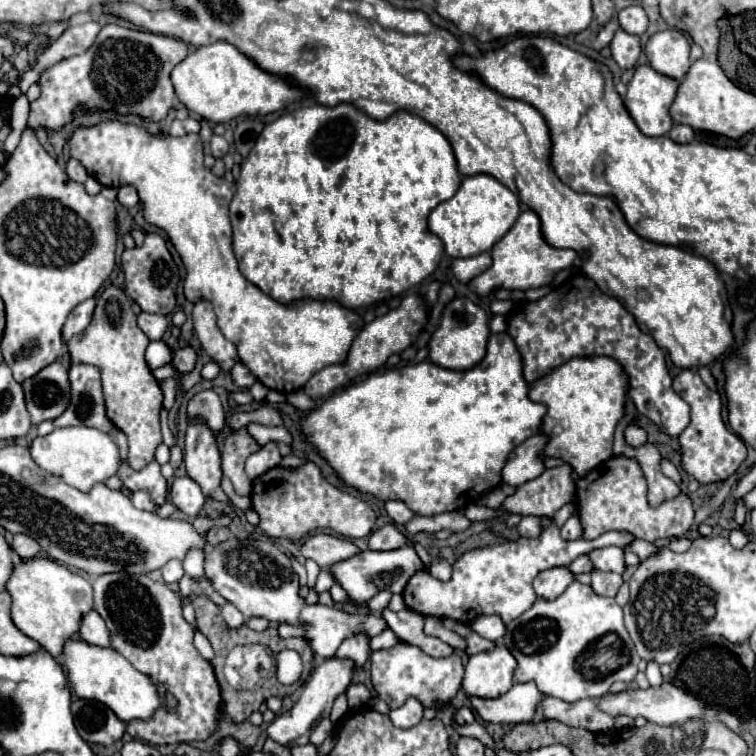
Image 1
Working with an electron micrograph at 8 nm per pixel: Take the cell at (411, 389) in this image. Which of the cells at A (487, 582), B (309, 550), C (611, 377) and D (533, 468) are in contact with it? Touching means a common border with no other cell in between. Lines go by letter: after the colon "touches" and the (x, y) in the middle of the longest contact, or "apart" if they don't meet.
A: apart
B: apart
C: touches (537, 402)
D: touches (512, 450)

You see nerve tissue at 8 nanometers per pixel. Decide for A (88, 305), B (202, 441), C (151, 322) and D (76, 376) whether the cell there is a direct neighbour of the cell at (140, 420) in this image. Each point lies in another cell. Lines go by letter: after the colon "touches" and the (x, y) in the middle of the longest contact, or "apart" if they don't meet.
A: touches (88, 323)
B: apart
C: touches (141, 330)
D: touches (105, 404)

